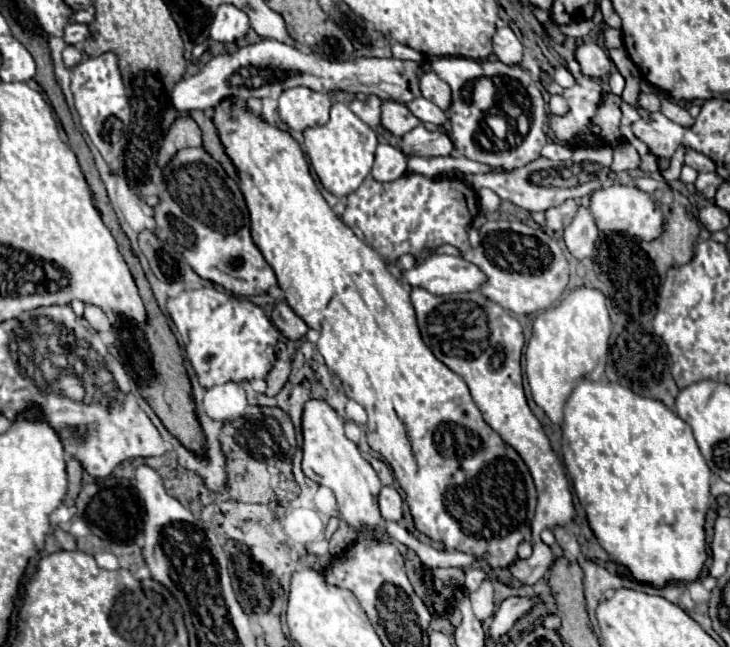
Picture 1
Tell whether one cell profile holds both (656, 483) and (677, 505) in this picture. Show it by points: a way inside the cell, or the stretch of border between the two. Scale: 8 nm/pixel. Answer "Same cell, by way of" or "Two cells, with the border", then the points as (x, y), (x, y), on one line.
Same cell, by way of (662, 498)

